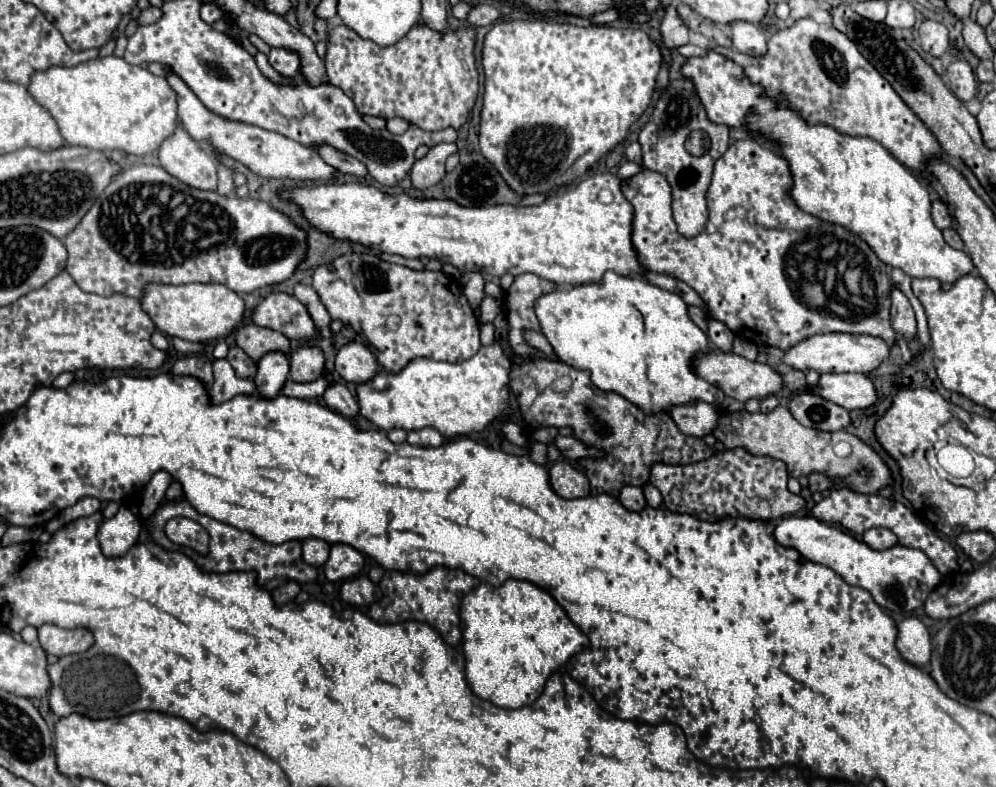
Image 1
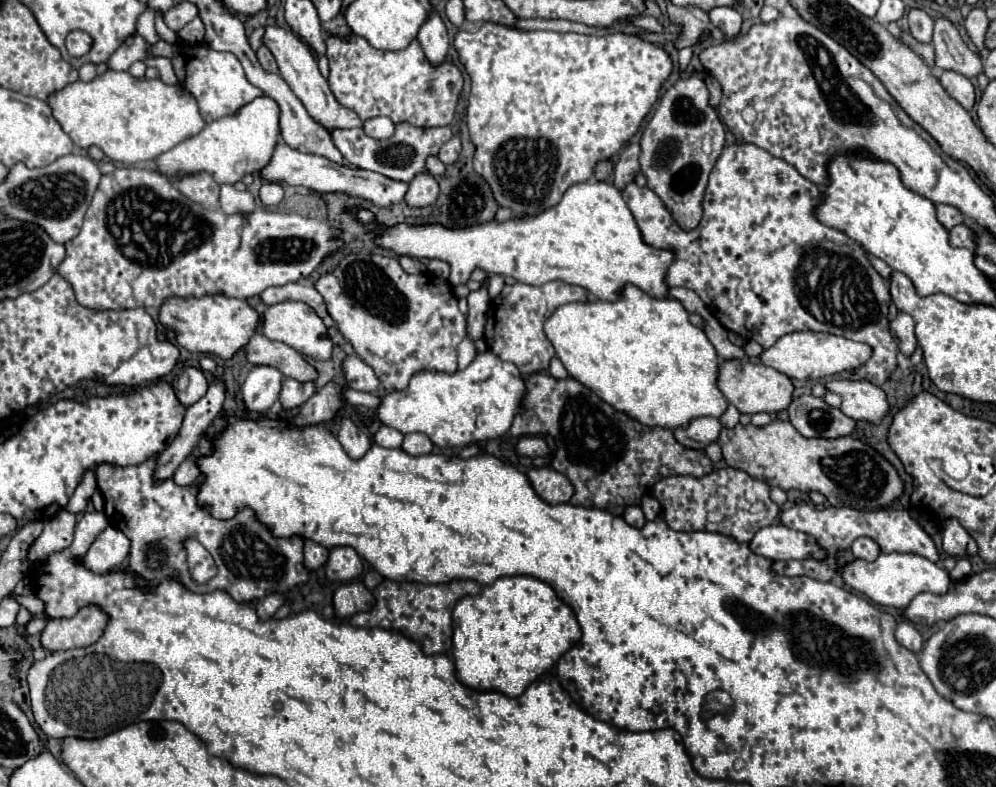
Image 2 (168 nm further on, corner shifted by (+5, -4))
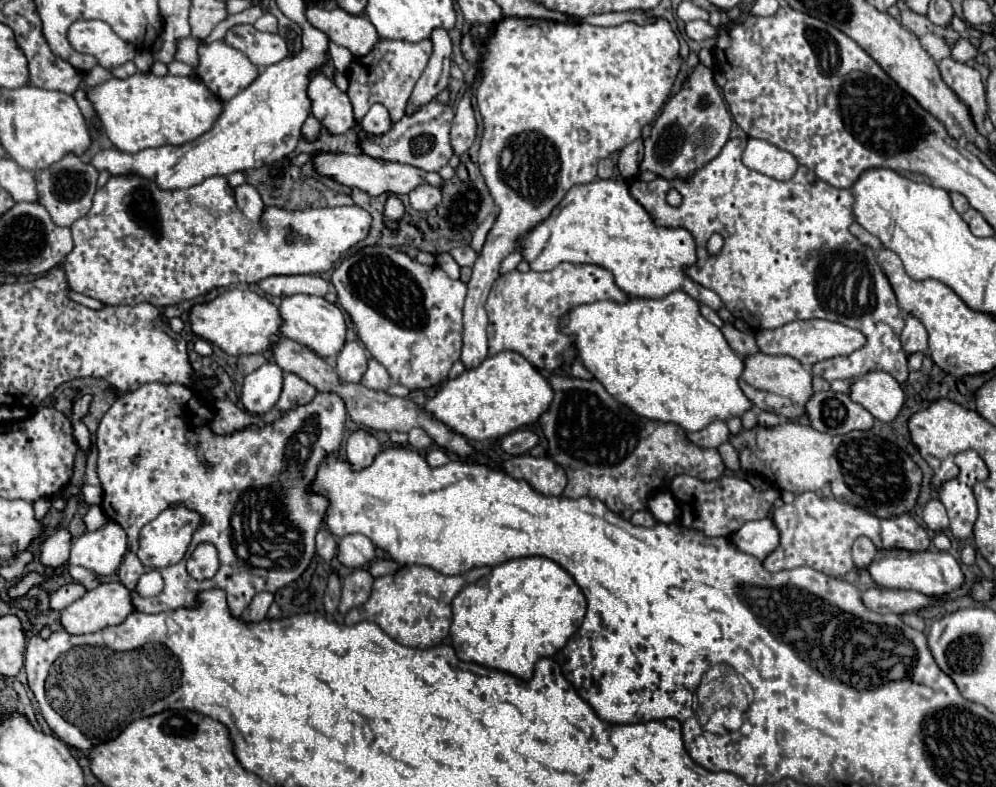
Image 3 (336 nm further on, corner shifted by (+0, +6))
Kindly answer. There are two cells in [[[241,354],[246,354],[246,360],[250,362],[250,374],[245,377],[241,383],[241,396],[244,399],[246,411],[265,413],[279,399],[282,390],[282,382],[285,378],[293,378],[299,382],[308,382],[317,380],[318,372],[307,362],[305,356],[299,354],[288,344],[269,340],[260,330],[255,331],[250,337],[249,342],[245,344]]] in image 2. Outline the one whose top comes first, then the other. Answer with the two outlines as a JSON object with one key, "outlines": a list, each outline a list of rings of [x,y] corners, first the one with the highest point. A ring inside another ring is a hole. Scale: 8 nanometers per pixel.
{"outlines":[[[[260,330],[250,337],[241,354],[246,354],[246,360],[250,362],[248,366],[273,366],[285,378],[293,378],[299,382],[317,380],[318,372],[307,362],[305,356],[284,342],[269,340]]],[[[256,365],[249,369],[252,372],[241,383],[245,409],[249,412],[265,413],[279,399],[285,377],[273,366]]]]}

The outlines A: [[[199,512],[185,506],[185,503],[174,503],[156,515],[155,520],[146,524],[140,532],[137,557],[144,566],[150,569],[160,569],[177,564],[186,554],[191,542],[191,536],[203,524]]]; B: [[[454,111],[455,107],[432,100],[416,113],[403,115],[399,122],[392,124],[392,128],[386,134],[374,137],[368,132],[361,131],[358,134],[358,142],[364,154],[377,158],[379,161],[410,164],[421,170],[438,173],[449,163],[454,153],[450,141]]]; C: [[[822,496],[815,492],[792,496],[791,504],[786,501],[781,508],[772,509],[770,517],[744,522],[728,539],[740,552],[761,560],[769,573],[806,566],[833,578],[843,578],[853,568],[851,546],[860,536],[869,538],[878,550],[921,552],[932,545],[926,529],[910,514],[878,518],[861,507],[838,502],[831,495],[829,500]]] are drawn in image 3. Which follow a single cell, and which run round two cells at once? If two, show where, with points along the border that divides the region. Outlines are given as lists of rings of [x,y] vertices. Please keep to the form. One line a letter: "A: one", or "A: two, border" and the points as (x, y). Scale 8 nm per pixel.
A: one
B: one
C: two, border (770, 517), (778, 532), (778, 543), (762, 561)

